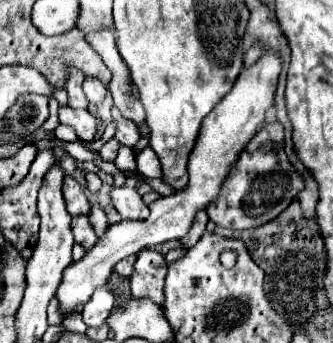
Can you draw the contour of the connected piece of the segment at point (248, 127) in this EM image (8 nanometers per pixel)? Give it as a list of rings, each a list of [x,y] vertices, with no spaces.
[[[264,53],[250,69],[242,71],[232,87],[232,91],[204,117],[200,135],[196,139],[196,145],[190,153],[188,161],[188,185],[184,191],[178,191],[170,197],[160,197],[158,201],[150,203],[150,217],[146,221],[120,221],[108,225],[108,233],[84,253],[80,261],[72,261],[64,273],[62,281],[56,291],[56,299],[60,305],[60,315],[66,319],[68,315],[76,313],[78,305],[86,305],[92,297],[92,293],[108,283],[108,277],[112,273],[112,267],[122,261],[128,255],[138,253],[140,249],[154,247],[172,239],[182,239],[188,229],[192,227],[192,221],[196,213],[204,211],[218,195],[224,185],[224,179],[228,177],[234,161],[238,161],[240,153],[244,151],[246,143],[256,135],[258,127],[264,123],[264,113],[274,103],[274,93],[278,85],[278,75],[282,69],[282,61],[276,53]]]

